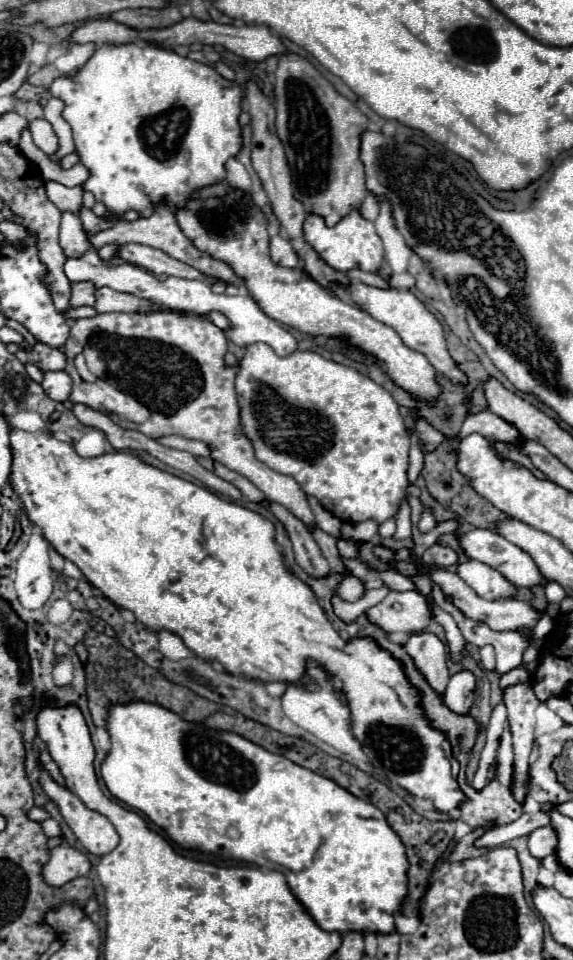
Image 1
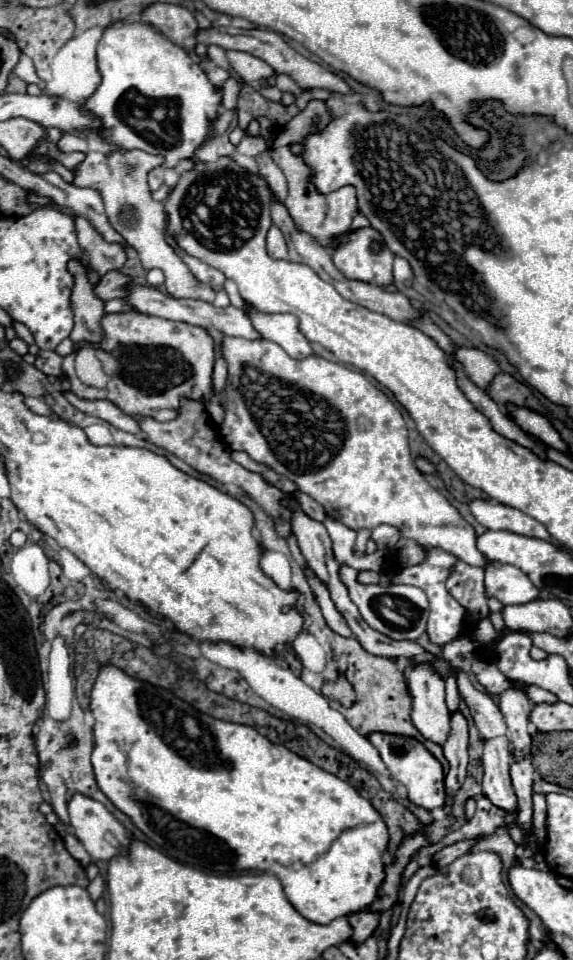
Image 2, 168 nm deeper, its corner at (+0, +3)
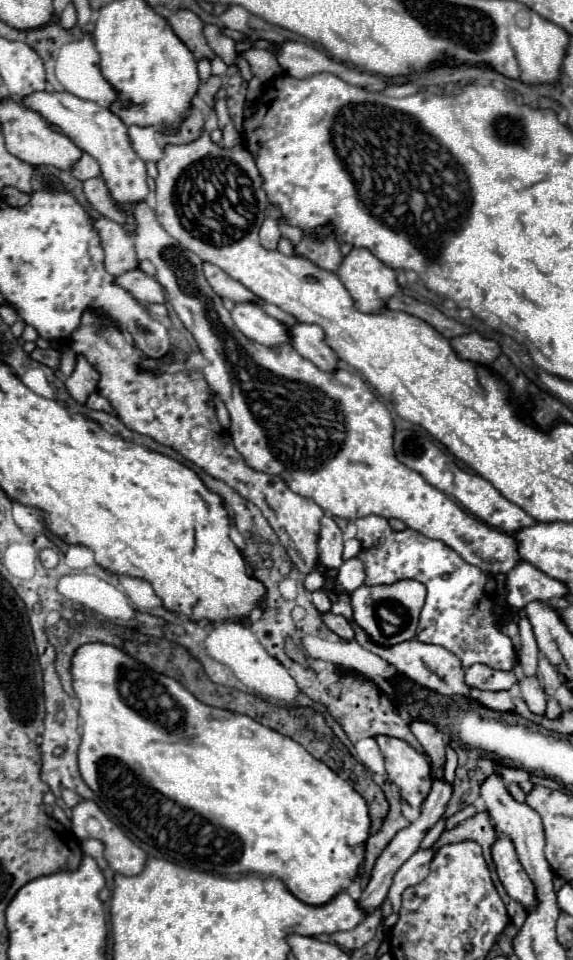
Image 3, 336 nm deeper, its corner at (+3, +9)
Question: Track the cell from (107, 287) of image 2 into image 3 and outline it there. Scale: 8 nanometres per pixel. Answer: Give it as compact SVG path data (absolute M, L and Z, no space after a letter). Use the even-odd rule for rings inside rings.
M133 269L117 277L117 283L127 289L141 303L165 303L165 291L155 277L149 277L141 269Z

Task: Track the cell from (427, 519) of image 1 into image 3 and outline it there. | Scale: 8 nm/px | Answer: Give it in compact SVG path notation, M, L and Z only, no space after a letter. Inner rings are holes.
M139 203L139 205L135 207L135 225L137 225L137 233L133 235L133 239L135 239L135 247L137 247L137 257L139 257L139 259L149 259L149 261L155 265L155 269L157 269L157 275L155 275L155 277L157 277L157 281L165 287L167 297L169 297L169 303L173 305L173 309L175 309L177 317L183 321L183 325L191 331L191 335L195 337L195 341L197 341L197 345L199 345L203 357L207 359L207 365L205 365L205 369L203 369L203 377L205 377L205 381L209 383L211 391L213 391L215 395L221 397L221 401L225 403L225 407L227 407L229 413L231 413L231 429L229 429L229 433L231 433L231 439L233 439L235 449L243 455L245 463L247 463L249 467L253 467L255 471L263 471L263 473L269 473L269 475L279 475L281 479L285 479L285 483L289 485L291 491L295 491L295 493L299 493L299 495L303 495L303 497L313 499L313 501L315 501L325 513L329 513L329 515L343 517L343 519L349 519L349 521L351 521L351 519L359 519L359 517L367 517L367 515L379 515L379 517L387 517L387 519L395 517L395 519L401 519L407 527L411 527L411 529L423 533L425 537L443 541L443 543L449 545L453 551L457 551L467 563L477 565L477 567L481 567L485 573L491 575L491 579L489 579L489 583L487 583L487 591L493 593L493 591L495 591L495 579L493 579L493 575L497 575L497 573L507 573L507 571L511 571L517 563L521 563L521 557L519 557L519 551L517 551L517 539L515 539L513 535L507 535L507 533L503 533L503 531L497 531L497 529L485 525L483 521L479 521L477 517L465 513L451 497L447 497L445 493L441 493L439 489L435 489L433 485L429 485L417 471L413 471L413 469L409 469L409 467L405 467L403 463L397 461L397 457L395 457L395 453L393 453L393 431L395 431L395 429L393 429L391 413L389 413L389 409L371 393L371 389L365 385L365 381L361 381L357 375L353 375L353 373L349 373L349 371L343 371L343 369L339 369L337 373L325 373L325 371L317 369L309 359L301 357L291 345L265 347L265 345L259 345L259 343L247 339L247 337L237 329L237 325L233 323L229 311L223 307L221 297L209 287L209 283L207 283L207 279L205 279L205 275L203 275L203 261L201 261L197 255L193 255L191 251L187 253L187 251L185 251L185 249L159 225L159 223L157 223L155 211L153 211L147 203Z

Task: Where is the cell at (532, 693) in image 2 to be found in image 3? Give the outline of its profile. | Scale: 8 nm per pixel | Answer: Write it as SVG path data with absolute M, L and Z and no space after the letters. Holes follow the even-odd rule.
M471 665L465 671L465 683L479 691L501 691L511 689L511 685L517 683L517 677L513 671L495 671L485 665Z

